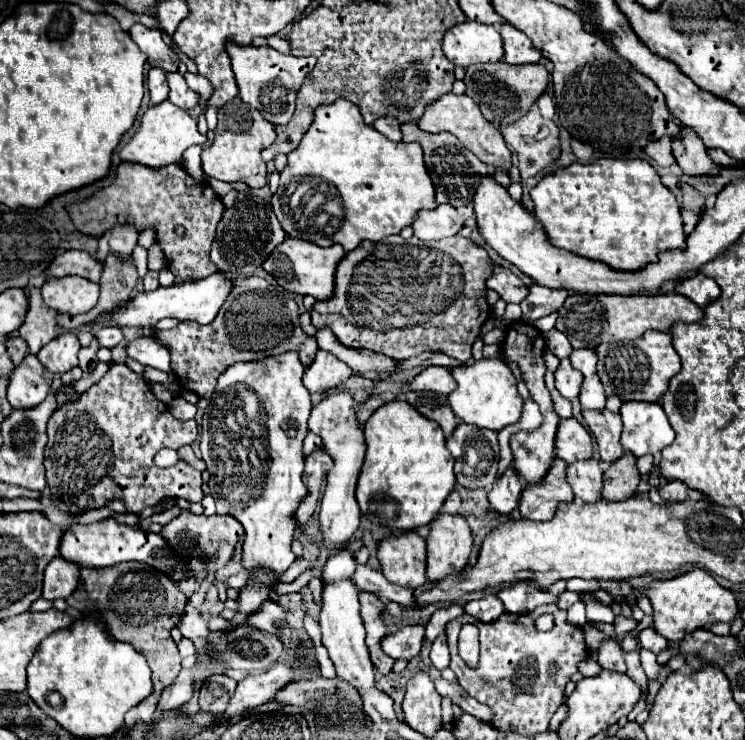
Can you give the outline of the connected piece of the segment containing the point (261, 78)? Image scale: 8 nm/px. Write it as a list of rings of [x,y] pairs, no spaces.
[[[228,45],[228,55],[232,59],[232,71],[238,83],[238,95],[244,103],[250,107],[258,109],[266,121],[272,125],[286,125],[292,119],[294,113],[294,101],[296,93],[306,79],[306,75],[314,69],[316,57],[294,57],[294,55],[284,55],[268,45],[264,47],[238,47],[238,45]]]

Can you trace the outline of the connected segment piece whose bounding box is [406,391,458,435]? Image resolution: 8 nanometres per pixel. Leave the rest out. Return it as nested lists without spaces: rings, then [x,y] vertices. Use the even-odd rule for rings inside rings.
[[[408,391],[406,393],[406,401],[416,409],[420,411],[426,419],[432,419],[436,421],[444,435],[450,435],[458,421],[454,417],[454,411],[450,409],[448,405],[448,397],[442,397],[440,393],[422,393],[422,391]]]

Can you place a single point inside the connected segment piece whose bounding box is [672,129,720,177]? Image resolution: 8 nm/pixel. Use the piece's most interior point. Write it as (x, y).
(690, 154)

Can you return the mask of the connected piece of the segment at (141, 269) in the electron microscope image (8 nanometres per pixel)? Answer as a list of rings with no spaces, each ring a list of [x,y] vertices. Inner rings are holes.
[[[136,245],[136,249],[134,249],[134,265],[136,265],[136,271],[138,271],[138,277],[142,279],[144,275],[146,275],[146,249],[142,249],[140,245]]]

